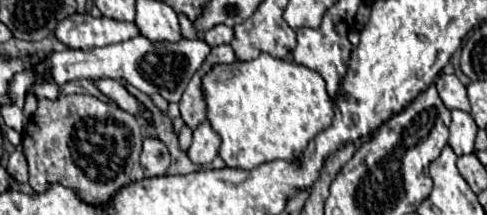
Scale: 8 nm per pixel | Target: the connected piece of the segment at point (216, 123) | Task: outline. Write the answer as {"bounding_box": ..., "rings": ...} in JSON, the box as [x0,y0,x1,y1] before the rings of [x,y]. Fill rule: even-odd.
{"bounding_box":[203,53,333,169],"rings":[[[267,53],[259,55],[253,61],[235,61],[231,65],[213,67],[203,77],[203,89],[207,99],[207,117],[213,129],[221,135],[219,157],[227,163],[227,167],[235,169],[255,169],[277,159],[295,161],[295,155],[301,153],[307,143],[317,133],[325,131],[333,121],[333,101],[325,91],[323,77],[299,63],[275,59]],[[221,73],[229,73],[231,77],[221,79]]]}

